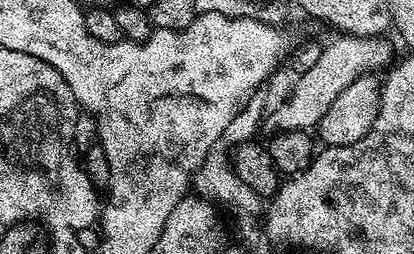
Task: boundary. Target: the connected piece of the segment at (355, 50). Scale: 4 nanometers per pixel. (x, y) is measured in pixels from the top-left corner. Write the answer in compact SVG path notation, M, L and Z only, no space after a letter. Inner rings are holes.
M336 35L332 42L324 45L322 55L314 63L314 67L310 67L310 71L301 73L295 78L296 86L293 87L288 101L282 102L273 113L271 110L267 114L266 125L272 128L270 130L281 133L315 130L320 124L322 115L330 111L330 103L334 103L334 99L338 99L338 95L342 95L342 91L346 91L346 87L350 87L354 79L367 73L379 74L393 64L392 45L388 40L387 36Z

